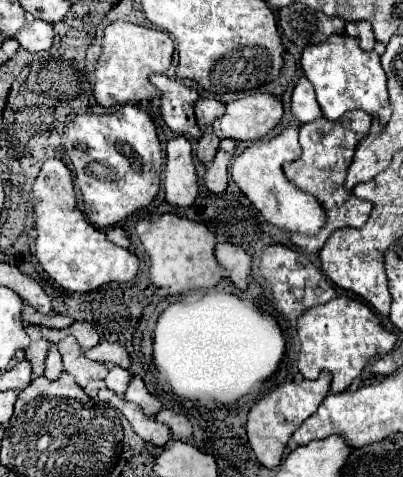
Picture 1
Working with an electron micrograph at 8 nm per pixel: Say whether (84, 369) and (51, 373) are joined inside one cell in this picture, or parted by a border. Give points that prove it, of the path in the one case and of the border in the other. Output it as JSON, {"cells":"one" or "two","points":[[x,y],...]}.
{"cells":"two","points":[[56,345],[56,348],[58,348],[58,350],[60,351],[62,357],[64,372]]}

